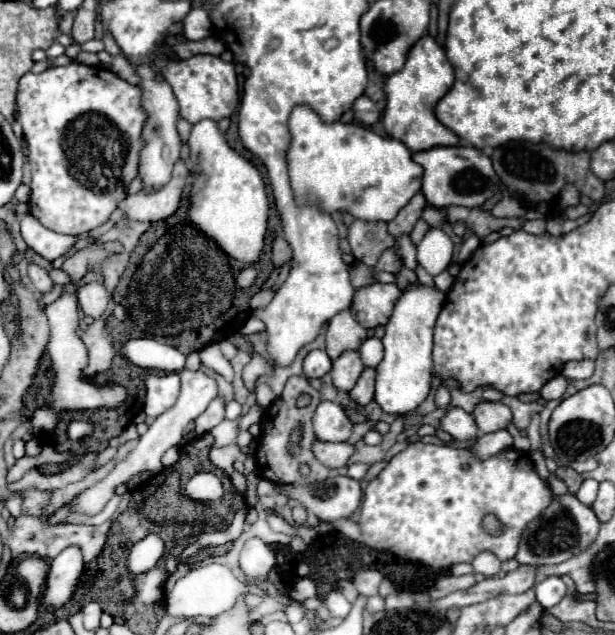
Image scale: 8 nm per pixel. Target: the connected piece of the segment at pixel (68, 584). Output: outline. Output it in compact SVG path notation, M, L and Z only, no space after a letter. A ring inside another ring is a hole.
M75 546L65 548L55 560L51 560L51 568L43 590L43 606L45 608L65 606L75 592L81 572L83 572L83 558L81 550Z

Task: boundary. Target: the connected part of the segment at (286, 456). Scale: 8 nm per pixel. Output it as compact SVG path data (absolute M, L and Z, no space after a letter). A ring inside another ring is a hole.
M291 376L285 384L285 390L283 394L263 412L263 418L261 418L261 438L259 438L259 446L257 446L257 452L255 452L255 460L257 460L257 474L271 480L273 484L311 484L311 482L321 482L325 480L331 470L327 466L321 466L321 462L317 462L315 454L311 452L311 446L315 442L313 438L313 410L317 408L317 404L321 402L321 394L309 384L309 380L305 376ZM301 394L309 394L311 396L311 404L305 406L305 408L299 408L297 406L297 396ZM295 426L303 426L303 442L301 442L301 454L299 456L293 456L287 452L287 442L289 442L289 434ZM301 464L307 464L311 468L309 476L303 476L299 472L299 466Z

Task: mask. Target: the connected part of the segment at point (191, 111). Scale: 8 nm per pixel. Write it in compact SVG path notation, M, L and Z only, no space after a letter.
M197 54L189 60L165 60L161 62L161 70L173 88L181 116L191 124L197 124L205 118L213 118L213 122L231 118L239 106L237 74L233 62L223 62L219 56L211 54Z

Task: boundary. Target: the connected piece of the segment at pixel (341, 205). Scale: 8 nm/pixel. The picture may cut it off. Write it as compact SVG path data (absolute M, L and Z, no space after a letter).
M297 104L289 116L289 150L285 156L289 182L299 206L313 206L323 214L349 212L357 220L365 222L391 222L397 212L421 190L423 170L411 160L411 150L393 138L383 138L373 130L353 122L325 122L307 104Z

